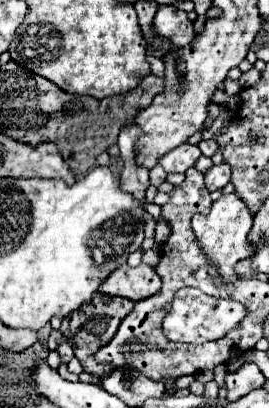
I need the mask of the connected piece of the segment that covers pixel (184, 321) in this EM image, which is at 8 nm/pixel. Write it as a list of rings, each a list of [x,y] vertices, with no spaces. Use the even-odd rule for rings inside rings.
[[[185,288],[175,294],[171,312],[165,316],[163,332],[173,342],[187,342],[187,344],[205,344],[211,340],[223,338],[231,328],[235,328],[245,318],[243,310],[217,310],[217,300],[209,300],[207,294],[203,294],[197,288]]]

